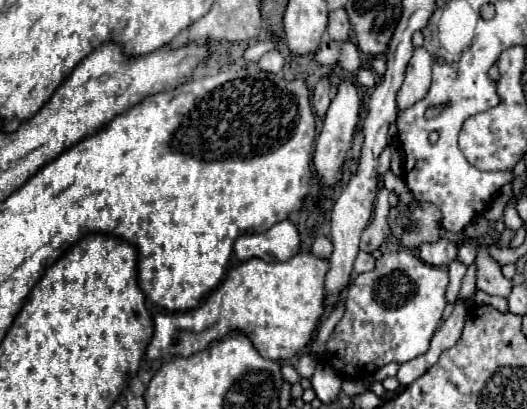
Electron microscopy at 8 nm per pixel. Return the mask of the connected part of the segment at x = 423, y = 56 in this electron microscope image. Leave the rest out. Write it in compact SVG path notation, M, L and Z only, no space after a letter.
M416 48L406 68L406 78L400 86L400 94L396 94L398 110L406 110L408 106L414 106L420 98L424 98L430 90L430 80L432 80L432 58L424 48Z

